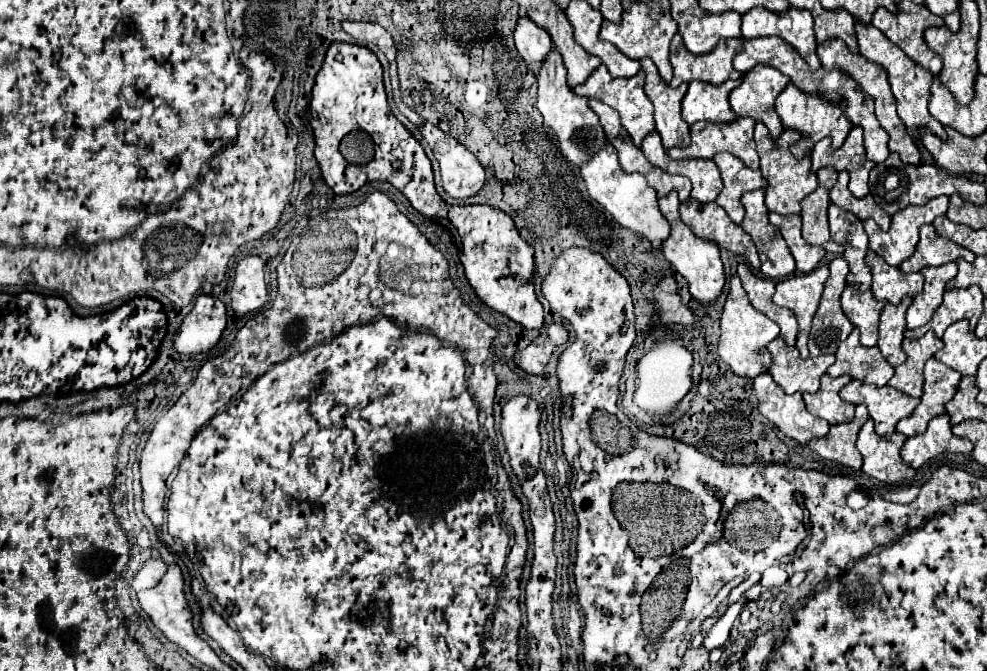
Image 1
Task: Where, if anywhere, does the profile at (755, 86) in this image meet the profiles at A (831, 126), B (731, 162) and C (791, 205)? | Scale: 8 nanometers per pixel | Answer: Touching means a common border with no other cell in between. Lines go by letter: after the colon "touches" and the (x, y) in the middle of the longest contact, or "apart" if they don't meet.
A: touches (776, 109)
B: apart
C: touches (777, 136)

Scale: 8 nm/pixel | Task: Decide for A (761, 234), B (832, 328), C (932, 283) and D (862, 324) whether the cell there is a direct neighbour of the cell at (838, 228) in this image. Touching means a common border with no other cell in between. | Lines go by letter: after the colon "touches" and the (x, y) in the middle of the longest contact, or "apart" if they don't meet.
A: apart
B: touches (847, 267)
C: apart
D: touches (859, 286)

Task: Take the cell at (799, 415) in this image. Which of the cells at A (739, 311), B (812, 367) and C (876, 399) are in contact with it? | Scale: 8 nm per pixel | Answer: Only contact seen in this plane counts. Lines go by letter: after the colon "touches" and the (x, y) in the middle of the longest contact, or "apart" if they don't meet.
A: touches (759, 374)
B: touches (780, 386)
C: apart

